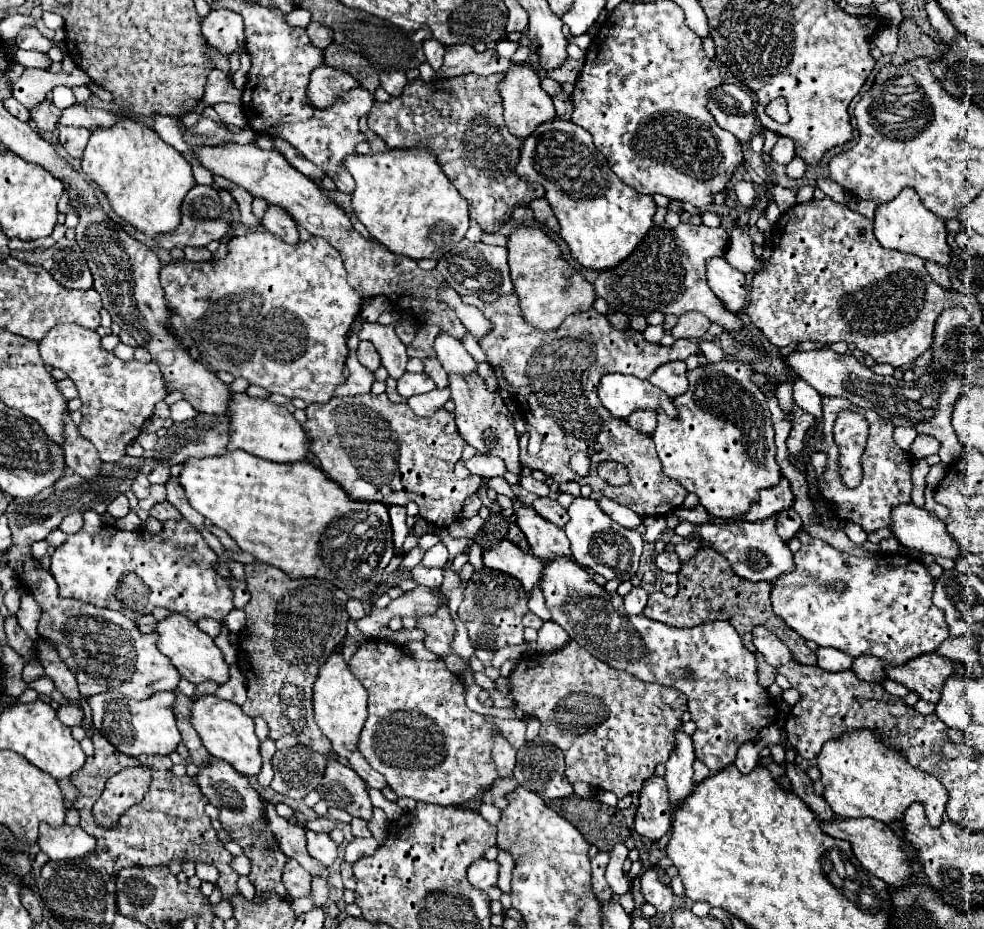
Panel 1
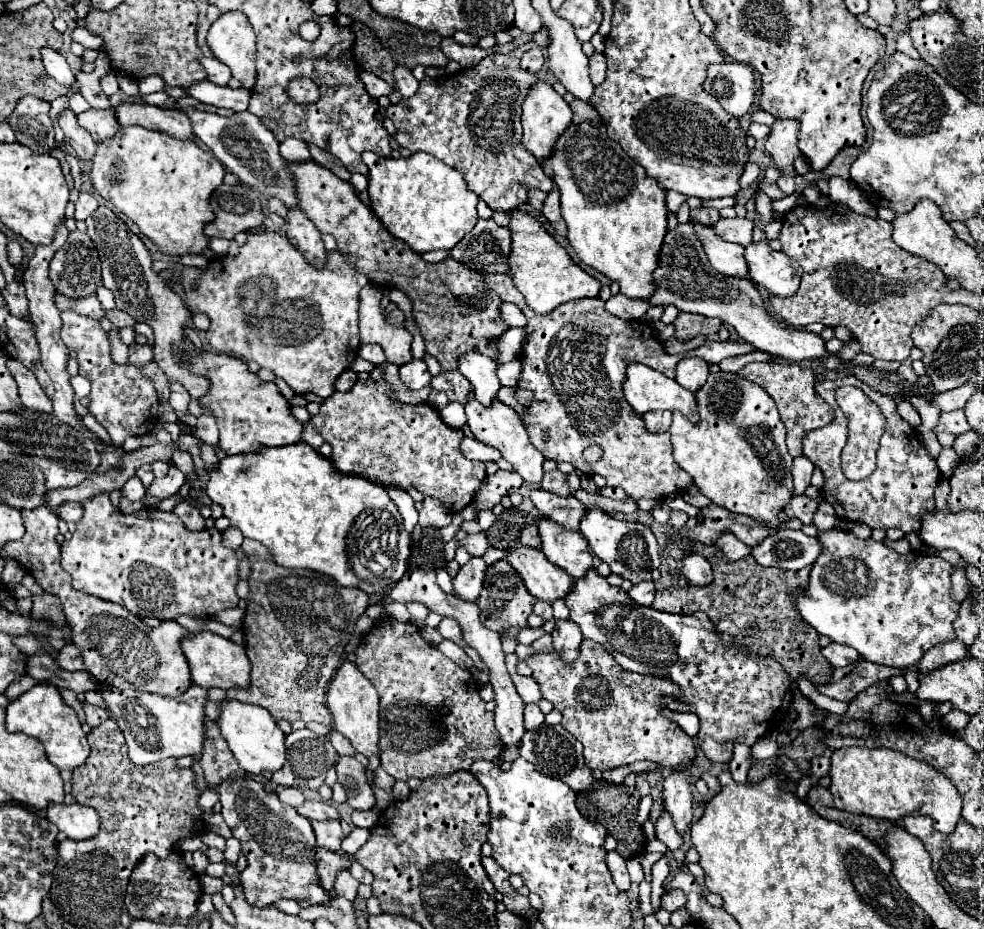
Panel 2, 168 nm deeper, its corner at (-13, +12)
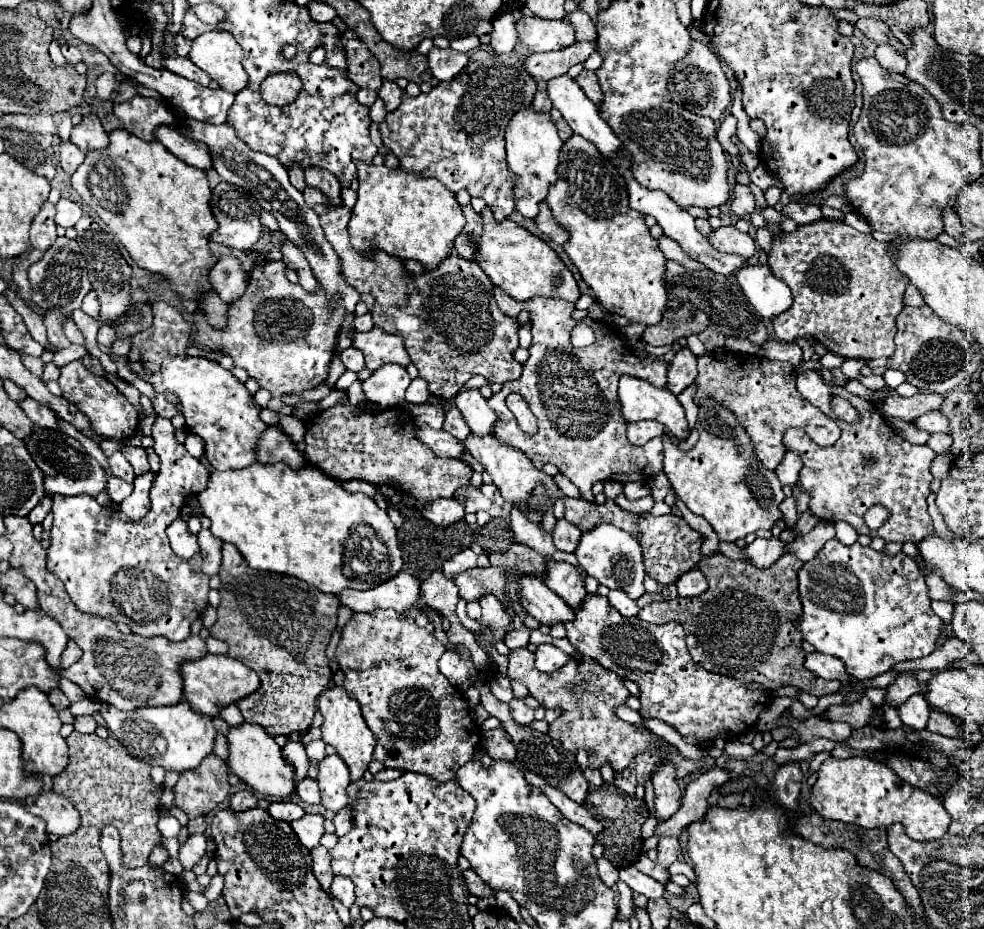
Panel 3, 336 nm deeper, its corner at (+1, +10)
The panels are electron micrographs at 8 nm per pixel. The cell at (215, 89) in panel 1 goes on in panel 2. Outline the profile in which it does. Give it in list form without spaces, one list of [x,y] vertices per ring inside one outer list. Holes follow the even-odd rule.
[[[202,58],[200,62],[202,62],[202,66],[206,68],[210,82],[214,82],[214,84],[218,84],[218,86],[228,86],[228,80],[232,78],[230,68],[226,68],[226,66],[224,66],[220,60],[216,60],[216,58]]]

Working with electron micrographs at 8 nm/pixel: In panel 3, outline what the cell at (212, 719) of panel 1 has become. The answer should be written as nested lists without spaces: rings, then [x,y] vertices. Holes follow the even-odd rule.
[[[240,724],[232,726],[228,732],[228,750],[230,750],[230,768],[232,772],[244,780],[256,794],[270,798],[290,798],[296,794],[296,768],[284,758],[282,748],[256,724]]]

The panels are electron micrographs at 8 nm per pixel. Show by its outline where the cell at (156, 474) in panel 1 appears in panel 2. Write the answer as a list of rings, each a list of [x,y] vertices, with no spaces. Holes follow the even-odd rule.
[[[170,466],[168,474],[164,478],[158,478],[152,482],[152,486],[148,488],[148,498],[150,502],[156,506],[160,500],[172,496],[178,492],[178,488],[184,484],[184,474],[176,468],[176,466]]]

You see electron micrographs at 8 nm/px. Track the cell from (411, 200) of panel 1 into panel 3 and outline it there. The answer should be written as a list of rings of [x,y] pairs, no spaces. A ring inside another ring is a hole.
[[[356,164],[358,166],[358,202],[352,210],[352,218],[348,224],[352,246],[362,256],[372,256],[374,250],[382,250],[390,256],[396,256],[398,260],[418,260],[426,270],[436,268],[446,256],[450,256],[454,248],[456,236],[462,232],[466,218],[460,210],[460,204],[456,202],[454,194],[444,188],[438,180],[424,180],[420,176],[408,176],[404,170],[392,170],[388,166],[374,166],[374,164]]]

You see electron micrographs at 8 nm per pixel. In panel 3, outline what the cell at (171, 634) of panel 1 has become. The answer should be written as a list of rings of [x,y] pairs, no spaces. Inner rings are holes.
[[[206,654],[204,658],[194,662],[184,662],[182,678],[184,678],[184,698],[188,700],[188,704],[194,708],[194,712],[210,718],[220,716],[220,710],[224,706],[250,696],[260,686],[260,678],[256,676],[254,670],[232,660],[230,656],[214,656],[214,654]]]

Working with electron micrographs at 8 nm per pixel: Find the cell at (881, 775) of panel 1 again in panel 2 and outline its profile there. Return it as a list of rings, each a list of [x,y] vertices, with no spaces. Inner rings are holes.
[[[842,748],[834,750],[830,766],[830,792],[838,810],[856,814],[868,814],[874,818],[900,820],[906,814],[928,814],[934,818],[934,828],[942,834],[950,834],[960,820],[962,796],[950,778],[934,770],[934,766],[914,760],[898,750],[890,748]]]

